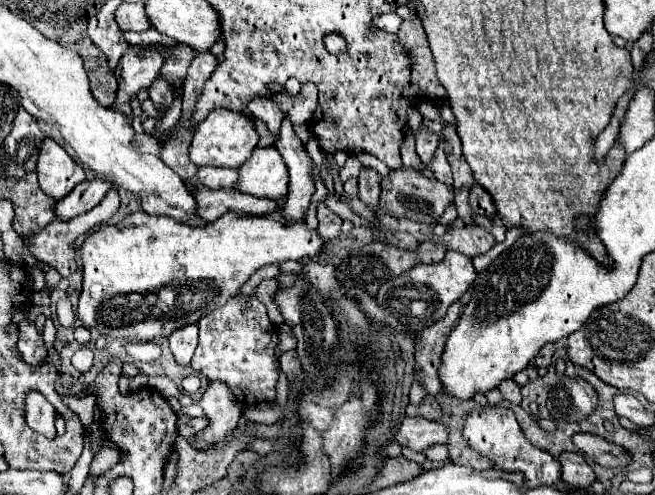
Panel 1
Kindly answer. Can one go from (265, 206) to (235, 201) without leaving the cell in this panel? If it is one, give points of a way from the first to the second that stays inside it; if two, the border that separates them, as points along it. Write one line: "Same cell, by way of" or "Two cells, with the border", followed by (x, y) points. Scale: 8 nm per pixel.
Same cell, by way of (250, 204)

